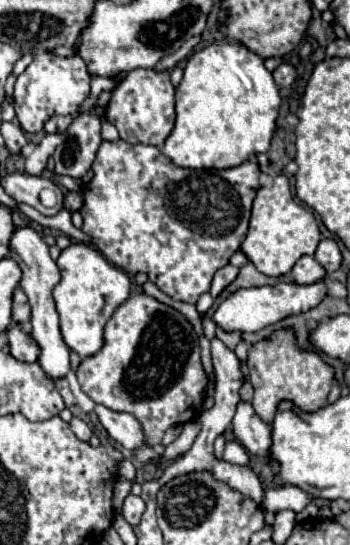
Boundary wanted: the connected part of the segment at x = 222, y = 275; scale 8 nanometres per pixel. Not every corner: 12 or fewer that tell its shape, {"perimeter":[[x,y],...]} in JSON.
{"perimeter":[[221,267],[213,277],[211,293],[219,297],[229,283],[235,281],[239,267]]}

